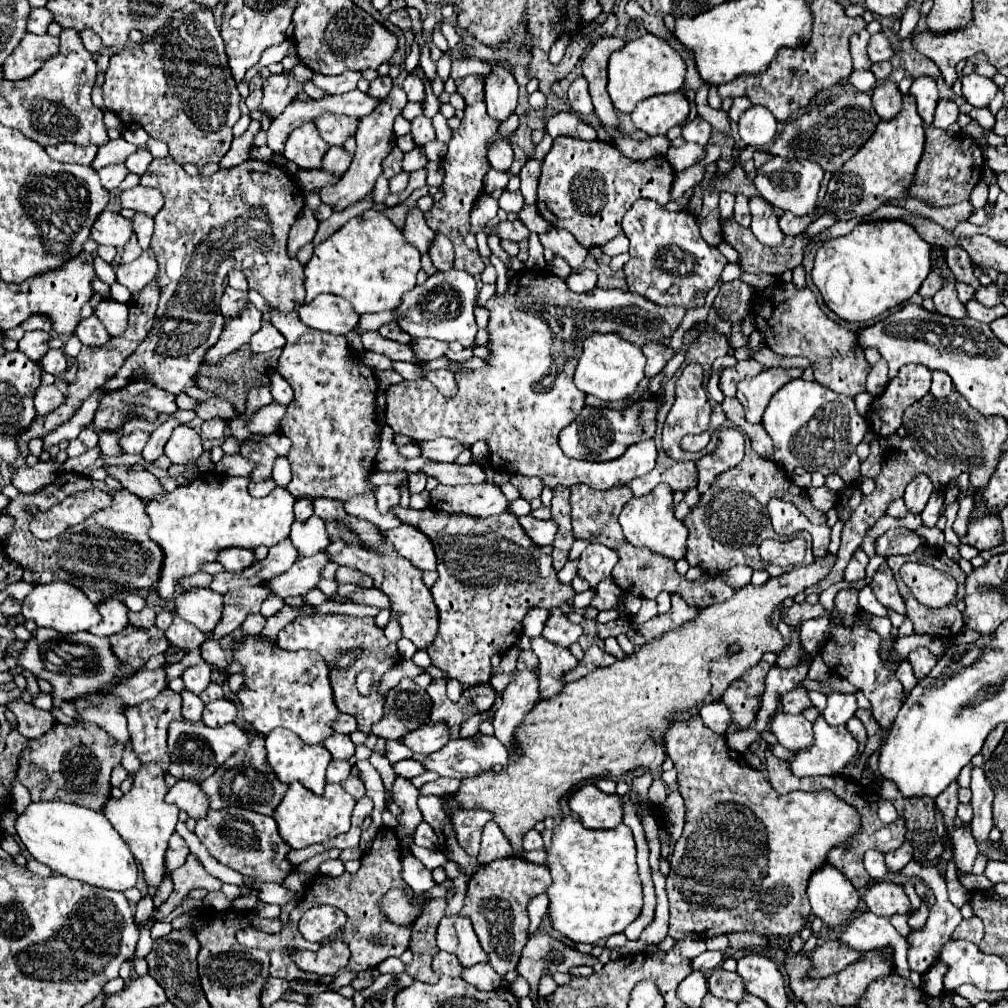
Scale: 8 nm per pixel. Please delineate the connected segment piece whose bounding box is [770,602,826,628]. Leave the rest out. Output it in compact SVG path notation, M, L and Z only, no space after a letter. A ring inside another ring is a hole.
M807 602L802 604L794 603L792 607L788 609L787 612L782 612L782 604L772 612L772 626L778 626L780 620L784 620L788 626L794 626L798 628L803 621L807 619L820 618L826 615L824 607L817 602L811 605ZM802 619L802 621L800 621Z

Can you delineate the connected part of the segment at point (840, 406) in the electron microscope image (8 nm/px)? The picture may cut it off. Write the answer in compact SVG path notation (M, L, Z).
M792 380L770 398L762 426L772 438L774 462L786 472L802 466L808 472L822 472L824 476L840 474L846 484L860 476L856 446L866 436L868 424L858 414L852 398L836 394L818 382Z

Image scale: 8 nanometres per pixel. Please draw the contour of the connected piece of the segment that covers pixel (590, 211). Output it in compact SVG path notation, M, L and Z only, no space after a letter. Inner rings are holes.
M570 136L554 138L552 150L546 154L542 162L542 176L538 184L538 212L550 226L566 228L582 246L602 246L604 242L612 240L616 234L622 232L622 216L638 198L650 198L654 202L666 204L670 202L670 188L674 182L674 168L666 160L666 156L654 156L644 162L634 162L620 154L620 150L610 142L584 142Z

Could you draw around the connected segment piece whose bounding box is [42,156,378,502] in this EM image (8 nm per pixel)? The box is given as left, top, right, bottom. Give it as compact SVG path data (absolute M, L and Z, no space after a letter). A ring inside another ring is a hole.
M166 156L150 162L148 170L140 176L140 184L160 190L166 200L164 208L154 218L154 234L150 242L150 248L154 250L158 262L156 280L162 290L156 310L156 322L142 346L136 348L136 354L128 356L128 362L124 362L124 366L112 378L108 378L108 382L104 382L104 386L100 386L100 390L96 390L92 398L86 398L84 406L80 406L80 410L76 410L76 414L68 422L64 422L64 426L52 430L52 434L46 434L42 438L44 448L62 440L74 440L80 430L92 424L92 414L96 412L96 406L106 390L120 390L128 386L128 380L144 378L152 382L152 386L162 388L170 394L180 394L186 386L190 386L196 370L200 368L200 358L204 358L204 350L212 348L224 330L224 318L220 314L218 300L228 284L228 270L236 268L242 270L248 278L250 290L260 292L260 296L266 300L266 304L270 306L270 324L276 326L276 330L286 338L286 346L282 348L282 356L278 358L276 366L276 372L284 376L284 380L288 380L294 390L294 400L280 424L280 432L292 440L292 450L288 454L292 466L292 482L286 486L286 490L294 498L326 496L342 502L366 490L376 490L376 486L370 484L370 474L374 472L374 456L378 450L378 442L374 440L374 434L378 430L374 422L374 398L378 392L374 372L348 350L346 336L330 336L312 330L302 324L296 314L296 306L304 304L304 266L298 262L298 258L292 258L288 254L286 242L288 230L292 226L292 214L298 214L304 204L292 200L292 196L298 194L294 180L282 168L258 160L246 160L230 170L218 170L210 178L188 176L180 164Z

